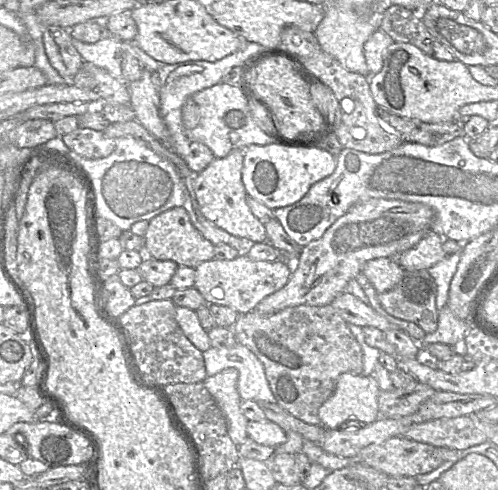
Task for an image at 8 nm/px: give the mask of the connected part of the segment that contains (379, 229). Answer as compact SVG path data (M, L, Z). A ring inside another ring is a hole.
M372 198L353 205L338 218L317 240L304 246L292 266L292 274L287 284L278 291L262 299L253 311L260 315L272 315L285 308L298 305L325 306L345 291L348 282L363 271L364 265L372 259L397 258L401 253L414 247L428 231L435 217L435 211L419 202L398 199Z

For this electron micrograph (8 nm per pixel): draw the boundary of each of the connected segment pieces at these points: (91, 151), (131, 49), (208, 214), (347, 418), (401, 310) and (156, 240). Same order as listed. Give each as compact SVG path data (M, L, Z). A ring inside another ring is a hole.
M77 128L64 134L62 140L69 149L89 159L105 158L116 148L116 139L89 128Z
M111 35L104 36L94 44L83 43L72 38L72 44L84 62L90 62L105 69L114 78L121 81L123 81L121 67L123 53L132 54L140 62L144 70L158 71L165 65L147 55L134 42L121 41Z
M234 149L224 158L215 158L212 162L201 172L195 175L194 193L198 204L198 208L202 215L213 222L219 228L225 230L229 234L239 237L246 241L246 243L260 243L266 242L267 233L265 224L261 222L250 210L246 198L247 192L242 182L242 168L244 160L244 150Z
M343 373L334 393L320 406L318 417L326 430L367 425L379 417L379 386L372 376Z
M428 269L404 270L402 279L391 290L378 294L378 300L390 315L415 323L426 334L431 334L438 326L436 295L437 287Z
M183 206L171 208L153 217L143 237L145 246L156 260L169 260L178 266L196 268L202 262L214 259L215 245L195 228Z

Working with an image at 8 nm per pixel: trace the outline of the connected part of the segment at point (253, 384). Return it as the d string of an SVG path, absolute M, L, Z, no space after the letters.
M236 343L226 348L210 347L202 353L207 377L226 368L235 368L238 371L237 390L242 400L276 403L263 364L247 347Z

